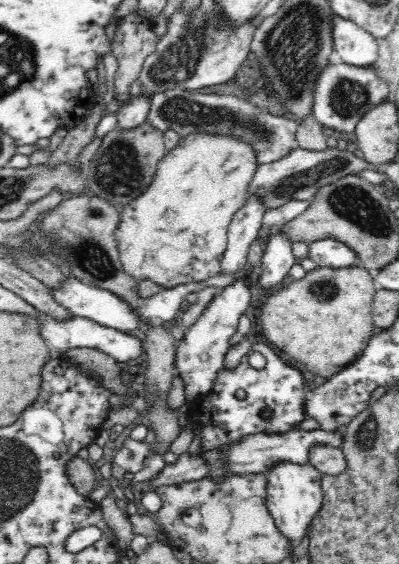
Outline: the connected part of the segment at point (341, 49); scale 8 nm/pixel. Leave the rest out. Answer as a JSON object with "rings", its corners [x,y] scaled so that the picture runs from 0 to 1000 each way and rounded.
{"rings":[[[837,28],[835,87],[862,112],[882,117],[932,117],[947,103],[942,67],[890,39]]]}

